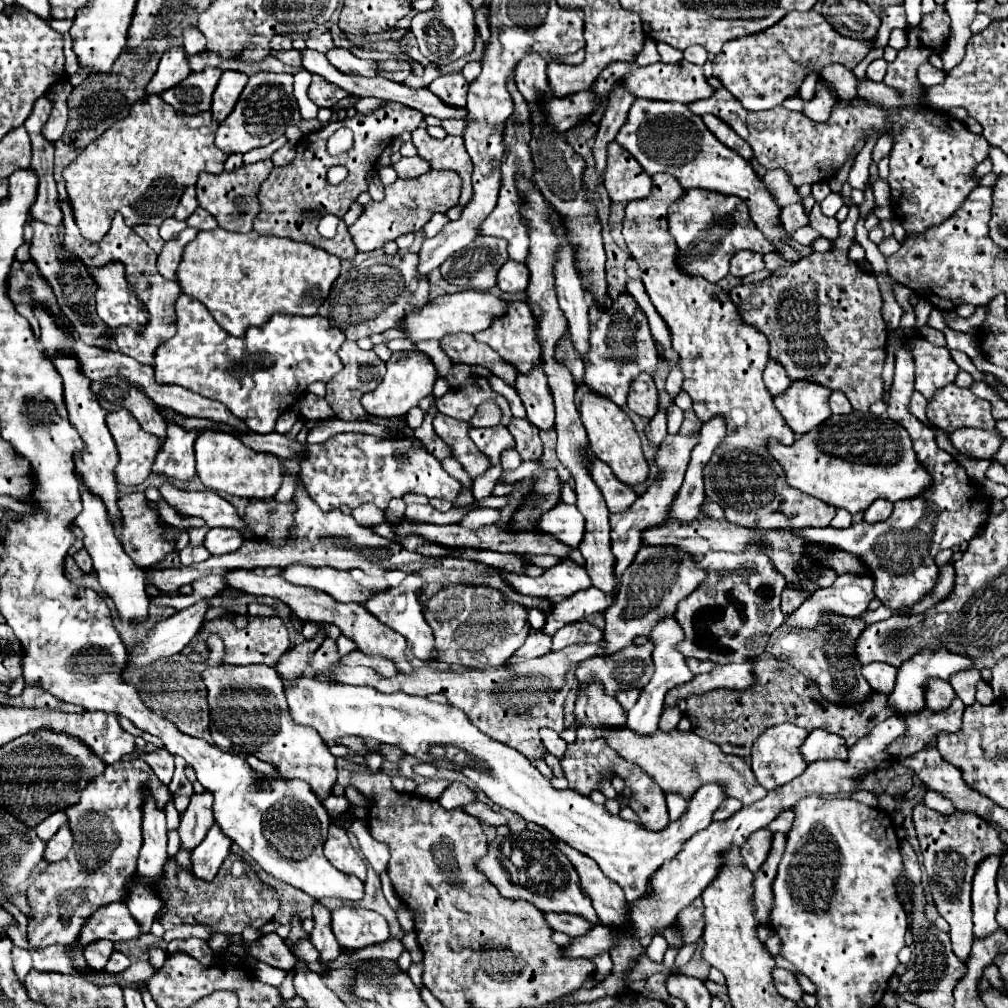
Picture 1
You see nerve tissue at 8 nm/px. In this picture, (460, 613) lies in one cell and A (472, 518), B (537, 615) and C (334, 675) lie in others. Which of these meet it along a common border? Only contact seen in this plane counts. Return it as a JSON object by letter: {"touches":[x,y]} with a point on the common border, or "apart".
{"A":"apart","B":{"touches":[528,620]},"C":{"touches":[483,669]}}

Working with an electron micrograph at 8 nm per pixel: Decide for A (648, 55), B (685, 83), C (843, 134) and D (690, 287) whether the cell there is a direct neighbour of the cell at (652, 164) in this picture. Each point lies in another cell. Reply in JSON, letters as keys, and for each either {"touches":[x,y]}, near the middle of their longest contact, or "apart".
{"A":"apart","B":{"touches":[662,100]},"C":{"touches":[692,111]},"D":{"touches":[673,177]}}

